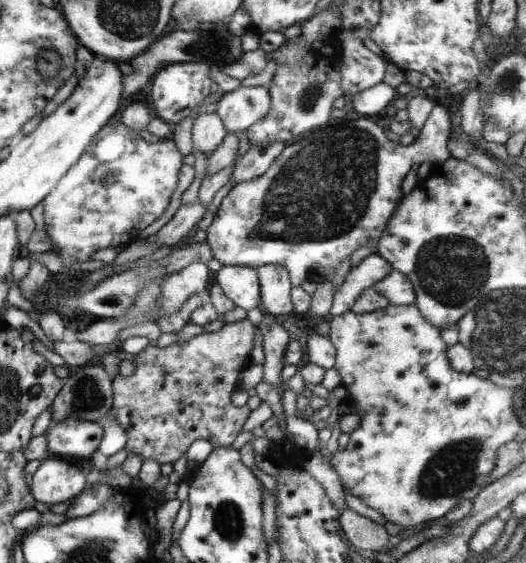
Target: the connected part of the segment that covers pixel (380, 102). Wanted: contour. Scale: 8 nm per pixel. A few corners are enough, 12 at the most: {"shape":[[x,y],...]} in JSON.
{"shape":[[383,83],[352,95],[358,114],[374,116],[396,92]]}

